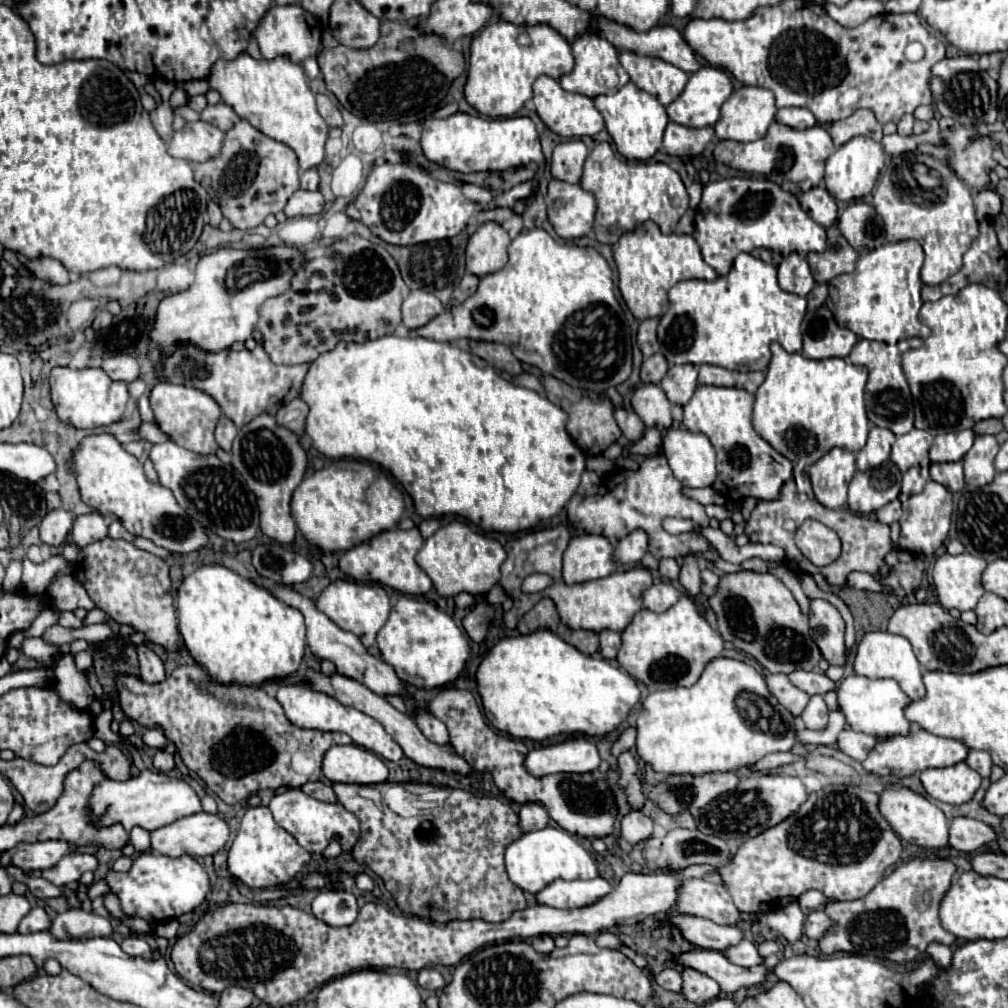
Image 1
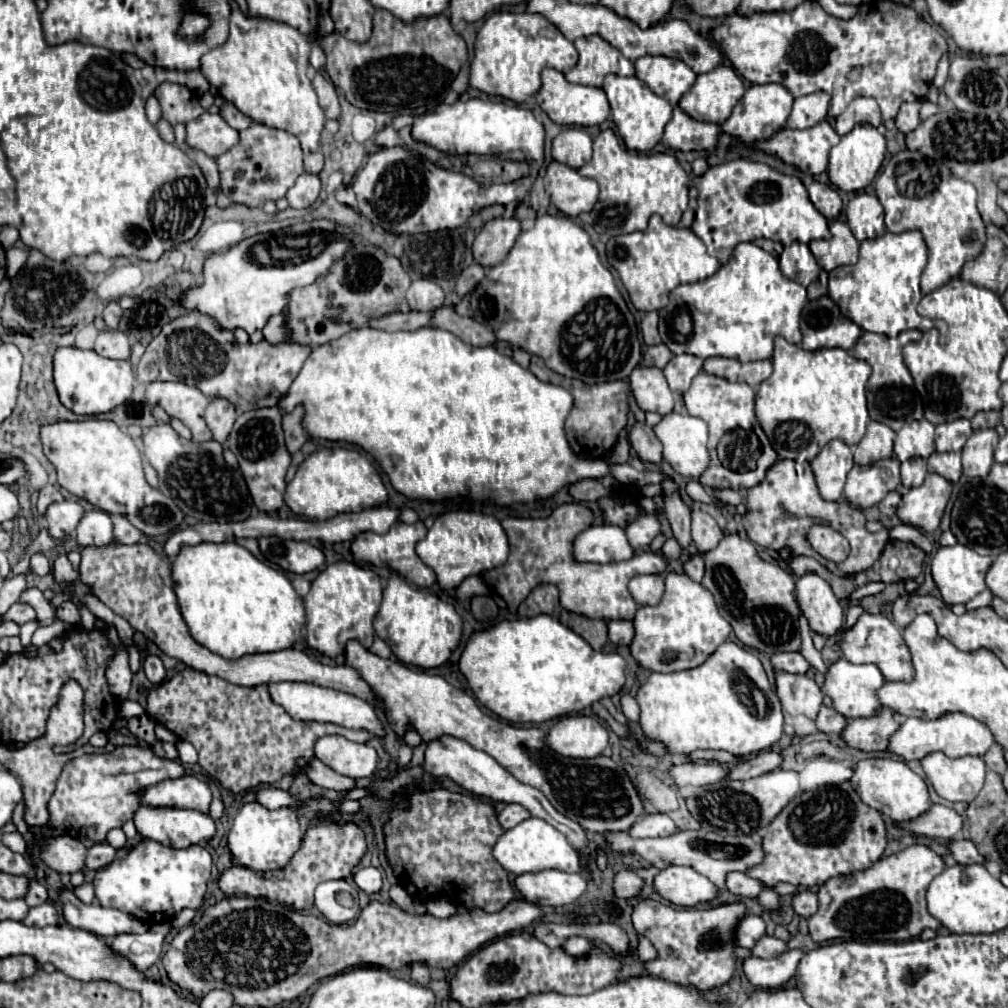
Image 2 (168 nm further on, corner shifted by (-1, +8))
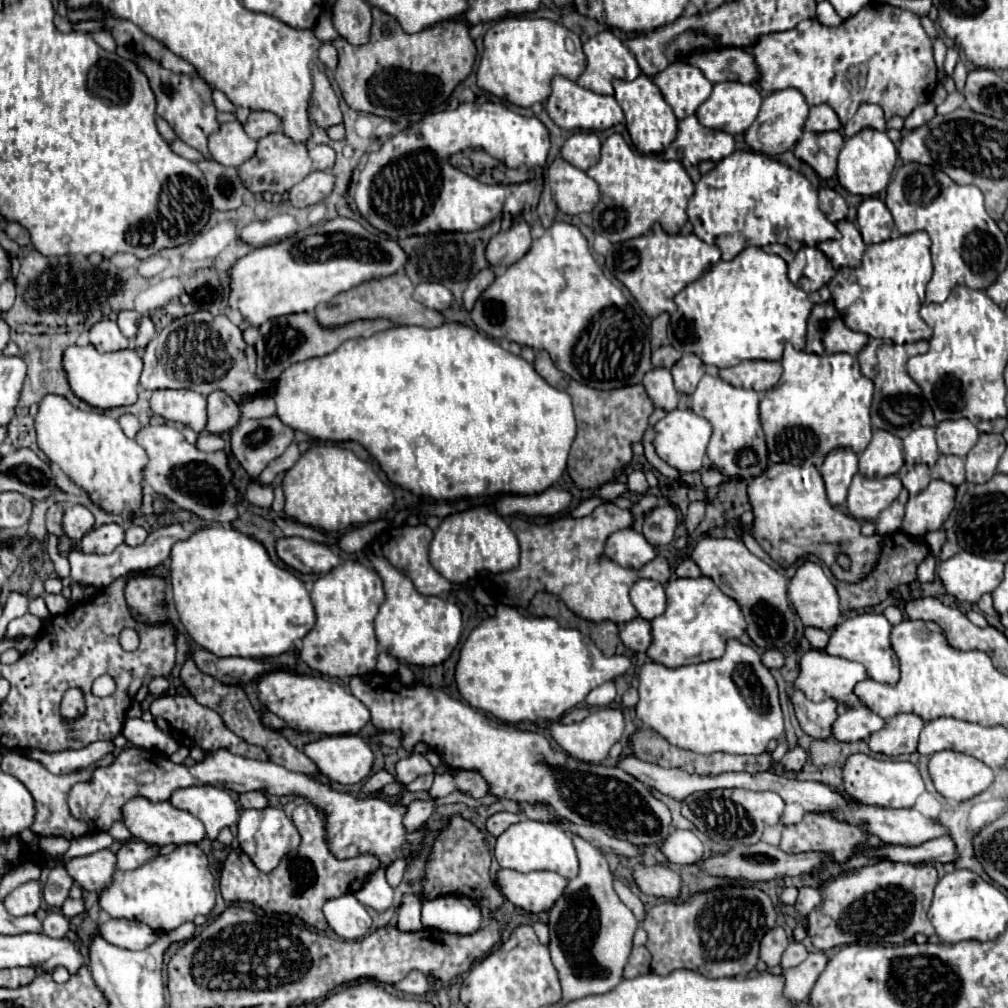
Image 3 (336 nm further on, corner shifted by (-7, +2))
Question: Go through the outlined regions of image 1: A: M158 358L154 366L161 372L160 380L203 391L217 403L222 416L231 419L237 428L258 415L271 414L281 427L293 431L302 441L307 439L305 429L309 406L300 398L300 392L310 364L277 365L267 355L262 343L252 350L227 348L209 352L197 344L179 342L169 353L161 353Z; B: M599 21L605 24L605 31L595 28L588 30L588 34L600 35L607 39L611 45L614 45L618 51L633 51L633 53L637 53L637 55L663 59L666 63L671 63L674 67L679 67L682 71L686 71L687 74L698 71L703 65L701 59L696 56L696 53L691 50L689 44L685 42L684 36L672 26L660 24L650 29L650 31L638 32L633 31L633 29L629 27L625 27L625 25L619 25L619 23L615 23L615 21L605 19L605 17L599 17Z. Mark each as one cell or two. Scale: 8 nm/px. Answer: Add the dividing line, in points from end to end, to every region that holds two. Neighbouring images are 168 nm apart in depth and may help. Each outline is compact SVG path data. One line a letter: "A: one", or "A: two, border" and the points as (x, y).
A: two, border (299, 397), (296, 396), (282, 405), (274, 416)
B: one

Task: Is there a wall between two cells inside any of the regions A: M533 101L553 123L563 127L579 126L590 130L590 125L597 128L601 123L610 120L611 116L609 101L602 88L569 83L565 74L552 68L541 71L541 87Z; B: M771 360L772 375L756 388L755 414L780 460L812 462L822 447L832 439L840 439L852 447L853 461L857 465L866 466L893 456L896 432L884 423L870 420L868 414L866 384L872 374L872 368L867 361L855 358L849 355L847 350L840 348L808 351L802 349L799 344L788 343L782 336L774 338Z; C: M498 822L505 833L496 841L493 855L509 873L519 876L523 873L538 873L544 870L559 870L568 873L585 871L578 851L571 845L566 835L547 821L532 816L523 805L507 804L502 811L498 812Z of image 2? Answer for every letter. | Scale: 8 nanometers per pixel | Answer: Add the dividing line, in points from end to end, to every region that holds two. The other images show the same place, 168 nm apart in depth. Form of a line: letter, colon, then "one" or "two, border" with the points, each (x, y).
A: one
B: two, border (869, 419), (865, 432), (852, 447)
C: two, border (532, 816), (518, 822), (505, 830)

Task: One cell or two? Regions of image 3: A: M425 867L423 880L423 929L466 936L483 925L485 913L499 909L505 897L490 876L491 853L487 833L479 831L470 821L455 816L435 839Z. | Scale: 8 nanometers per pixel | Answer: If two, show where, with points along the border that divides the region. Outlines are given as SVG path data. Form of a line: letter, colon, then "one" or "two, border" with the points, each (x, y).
A: two, border (423, 899), (433, 898), (438, 895), (461, 895), (471, 899), (484, 911)

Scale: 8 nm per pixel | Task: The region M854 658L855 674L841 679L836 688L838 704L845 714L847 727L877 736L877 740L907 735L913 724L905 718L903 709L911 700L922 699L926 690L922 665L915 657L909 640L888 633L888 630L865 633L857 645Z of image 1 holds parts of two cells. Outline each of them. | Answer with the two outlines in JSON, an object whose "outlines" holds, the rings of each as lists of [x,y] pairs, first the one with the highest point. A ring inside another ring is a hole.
{"outlines":[[[[888,630],[865,633],[857,645],[854,658],[854,675],[862,675],[862,677],[871,679],[893,679],[893,682],[896,682],[912,700],[922,699],[922,696],[925,696],[922,665],[915,657],[911,643],[905,637],[888,633]]],[[[849,675],[837,683],[838,704],[845,714],[847,727],[860,733],[877,736],[877,740],[894,735],[907,735],[913,724],[905,718],[903,709],[912,699],[901,690],[893,679],[871,679],[862,675]]]]}

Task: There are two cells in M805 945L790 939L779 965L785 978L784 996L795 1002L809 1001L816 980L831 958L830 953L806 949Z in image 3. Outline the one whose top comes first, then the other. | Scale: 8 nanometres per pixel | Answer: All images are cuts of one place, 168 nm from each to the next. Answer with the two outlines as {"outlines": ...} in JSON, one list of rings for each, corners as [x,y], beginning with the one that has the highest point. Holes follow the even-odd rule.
{"outlines":[[[[790,939],[788,948],[786,948],[784,954],[782,954],[779,967],[781,967],[782,970],[791,969],[791,967],[797,967],[797,965],[803,963],[811,950],[810,947],[806,949],[806,947],[804,947],[805,945],[806,943],[804,942],[796,942]]],[[[810,950],[803,963],[791,969],[783,969],[784,996],[795,1002],[808,1002],[816,980],[826,969],[830,958],[830,953]]]]}

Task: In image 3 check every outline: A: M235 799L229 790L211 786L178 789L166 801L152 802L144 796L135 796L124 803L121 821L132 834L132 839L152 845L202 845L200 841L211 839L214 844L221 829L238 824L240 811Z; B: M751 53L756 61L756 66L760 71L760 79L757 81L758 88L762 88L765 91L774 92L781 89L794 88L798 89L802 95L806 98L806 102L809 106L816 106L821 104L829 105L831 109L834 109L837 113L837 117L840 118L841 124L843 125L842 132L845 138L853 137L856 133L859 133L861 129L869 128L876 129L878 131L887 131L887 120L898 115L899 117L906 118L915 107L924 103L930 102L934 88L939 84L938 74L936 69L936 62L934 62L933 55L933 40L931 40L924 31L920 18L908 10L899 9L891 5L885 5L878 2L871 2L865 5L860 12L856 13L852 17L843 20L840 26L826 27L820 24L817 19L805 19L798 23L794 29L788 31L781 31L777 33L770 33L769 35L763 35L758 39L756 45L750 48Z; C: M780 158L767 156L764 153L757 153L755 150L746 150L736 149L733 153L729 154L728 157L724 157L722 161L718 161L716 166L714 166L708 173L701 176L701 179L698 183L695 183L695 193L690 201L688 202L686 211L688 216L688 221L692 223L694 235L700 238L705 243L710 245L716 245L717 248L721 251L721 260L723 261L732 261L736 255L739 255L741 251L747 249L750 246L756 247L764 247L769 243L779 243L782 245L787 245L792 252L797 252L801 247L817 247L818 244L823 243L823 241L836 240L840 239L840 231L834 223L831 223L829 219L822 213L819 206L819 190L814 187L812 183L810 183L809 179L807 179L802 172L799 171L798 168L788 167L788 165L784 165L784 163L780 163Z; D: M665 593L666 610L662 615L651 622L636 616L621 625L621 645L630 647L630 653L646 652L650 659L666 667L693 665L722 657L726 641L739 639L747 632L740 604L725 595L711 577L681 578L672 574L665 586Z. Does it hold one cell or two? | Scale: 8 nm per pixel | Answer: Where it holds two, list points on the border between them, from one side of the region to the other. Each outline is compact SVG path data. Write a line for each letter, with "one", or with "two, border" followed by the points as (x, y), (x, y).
A: two, border (169, 799), (175, 806), (188, 810), (199, 819), (204, 827), (206, 840)
B: two, border (887, 119), (876, 103), (863, 102), (843, 126)
C: one
D: two, border (651, 622), (651, 643), (647, 647), (646, 652)

